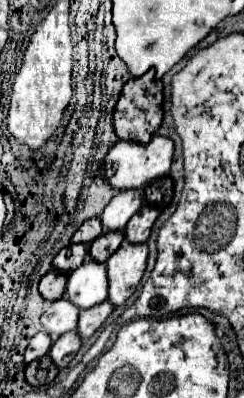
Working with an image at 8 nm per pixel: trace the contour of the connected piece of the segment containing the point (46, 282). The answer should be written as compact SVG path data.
M50 271L40 279L40 295L44 301L58 301L64 295L66 275L60 271Z

